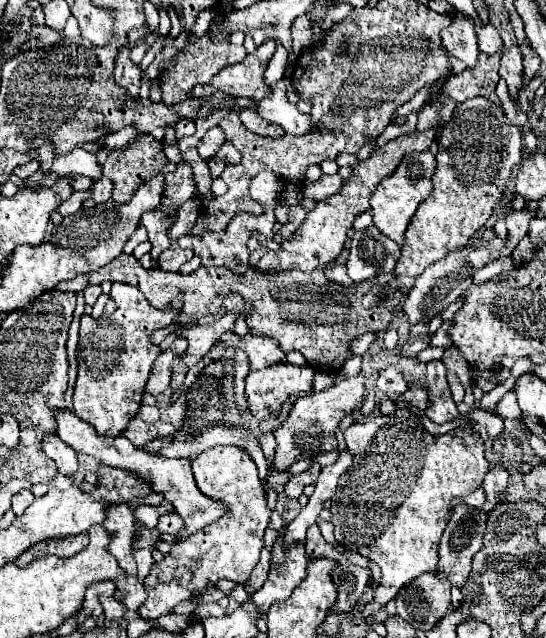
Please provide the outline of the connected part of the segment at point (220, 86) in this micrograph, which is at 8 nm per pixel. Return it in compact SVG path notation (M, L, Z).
M265 40L257 46L255 52L247 54L247 58L239 64L225 66L213 80L205 86L195 86L189 96L193 98L209 98L213 92L223 92L229 96L249 96L253 100L261 100L269 96L269 86L265 86L263 72L267 62L271 60L277 44L273 40Z

